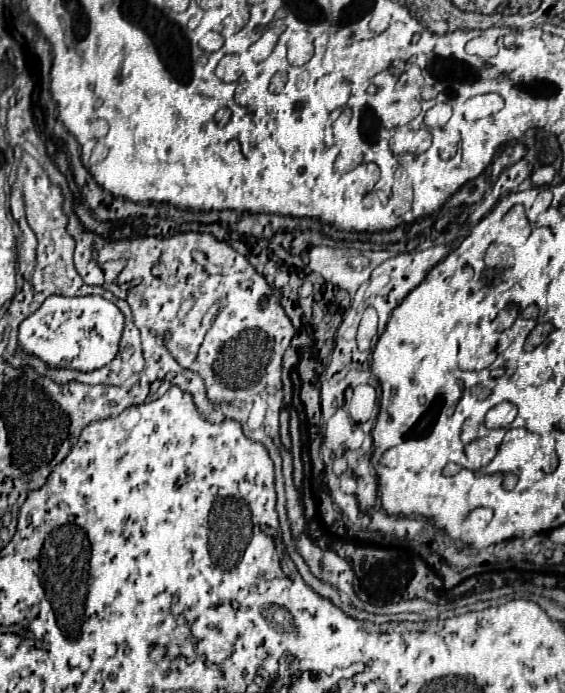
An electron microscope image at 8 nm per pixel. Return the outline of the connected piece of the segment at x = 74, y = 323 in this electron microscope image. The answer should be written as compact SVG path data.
M100 295L84 297L48 297L38 311L20 323L18 343L24 351L48 361L52 367L72 367L92 371L110 363L118 353L118 339L122 335L124 315L120 309Z

